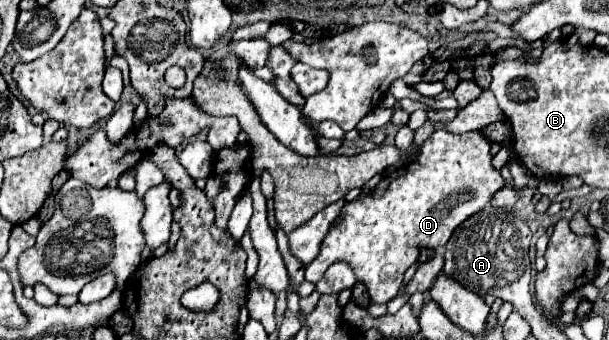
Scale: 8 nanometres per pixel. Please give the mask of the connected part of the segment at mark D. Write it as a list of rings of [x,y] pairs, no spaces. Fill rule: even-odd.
[[[439,126],[421,146],[419,158],[405,164],[403,168],[397,168],[395,172],[387,174],[369,196],[361,196],[349,204],[345,204],[345,220],[339,226],[331,226],[331,232],[325,236],[321,244],[319,256],[305,268],[305,280],[317,284],[327,268],[335,262],[345,262],[355,272],[357,280],[365,284],[367,294],[373,304],[387,304],[397,296],[397,290],[403,282],[405,270],[417,262],[419,248],[439,248],[443,246],[449,236],[453,234],[453,228],[461,224],[461,220],[467,220],[485,204],[489,198],[503,186],[501,172],[491,164],[491,142],[479,132],[467,132],[467,134],[453,134],[447,132],[443,126]]]

